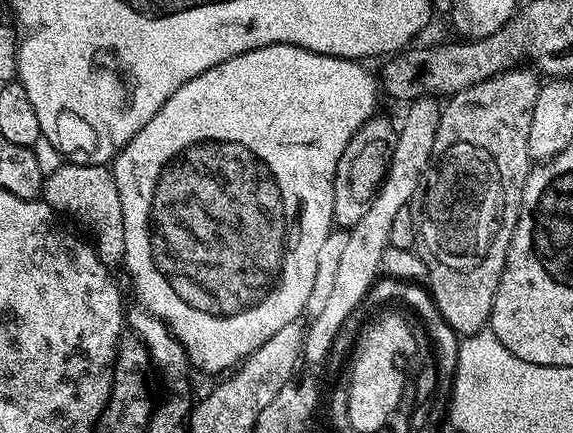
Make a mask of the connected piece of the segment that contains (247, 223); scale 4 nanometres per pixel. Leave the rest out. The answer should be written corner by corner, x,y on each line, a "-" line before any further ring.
265,46
264,48
256,48
244,52
240,56
232,56
232,60
224,60
224,64
220,64
216,68
212,68
208,72
204,72
200,76
190,78
176,92
172,92
172,96
164,104
164,108
160,108
160,112
156,112
156,116
152,116
152,120
148,120
148,124
144,124
144,128
140,128
140,132
136,132
136,136
132,136
132,140
128,140
128,144
114,158
112,163
112,173
116,182
116,187
120,194
120,208
124,214
124,239
126,253
124,261
124,270
130,273
130,282
134,285
134,294
138,297
137,305
141,309
146,310
149,314
156,315
161,322
165,322
174,335
180,340
180,344
185,348
186,355
190,357
191,367
195,371
203,370
206,374
218,374
229,371
231,368
237,367
243,358
248,357
252,352
256,352
256,348
260,348
260,344
264,344
264,340
276,336
276,332
280,332
280,328
284,328
284,324
289,322
297,322
303,317
306,305
308,304
308,296
312,296
312,283
316,276
316,259
320,248
324,245
324,240
328,240
328,236
335,229
334,213
332,212
332,196
334,195
334,177
336,176
336,164
340,164
340,156
344,152
344,148
348,144
350,137
355,134
369,118
375,117
378,106
378,94
380,95
380,82
377,77
374,78
365,70
363,63
358,60
348,58
333,58
330,54
317,54
311,50
305,50
299,46

